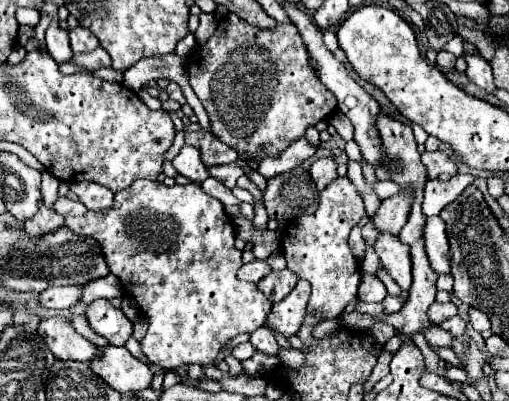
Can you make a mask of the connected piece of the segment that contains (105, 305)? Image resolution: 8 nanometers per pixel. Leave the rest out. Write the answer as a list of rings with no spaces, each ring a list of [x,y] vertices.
[[[94,300],[88,306],[86,318],[92,330],[104,336],[112,346],[124,346],[132,336],[132,322],[124,316],[122,310],[114,308],[108,300]]]

